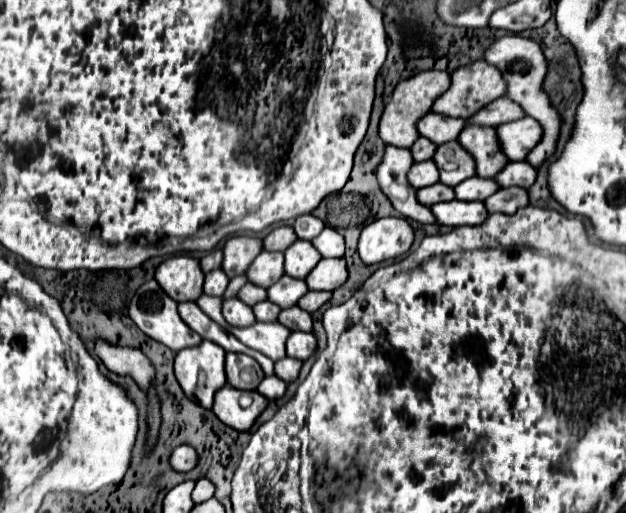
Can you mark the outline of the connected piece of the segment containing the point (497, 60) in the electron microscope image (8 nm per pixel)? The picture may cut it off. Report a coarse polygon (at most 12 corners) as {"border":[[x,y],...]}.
{"border":[[502,36],[484,60],[502,72],[506,98],[542,126],[526,156],[554,152],[558,114],[542,92],[546,60],[534,40]]}

